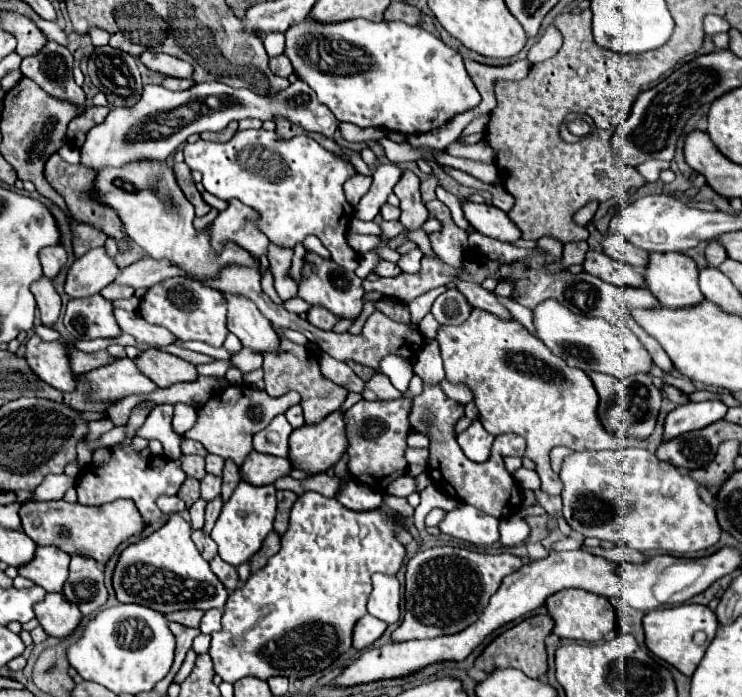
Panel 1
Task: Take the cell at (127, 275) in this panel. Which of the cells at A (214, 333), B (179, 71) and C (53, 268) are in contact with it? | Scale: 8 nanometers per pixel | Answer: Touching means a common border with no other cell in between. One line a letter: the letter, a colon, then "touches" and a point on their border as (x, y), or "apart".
A: touches (173, 277)
B: apart
C: apart

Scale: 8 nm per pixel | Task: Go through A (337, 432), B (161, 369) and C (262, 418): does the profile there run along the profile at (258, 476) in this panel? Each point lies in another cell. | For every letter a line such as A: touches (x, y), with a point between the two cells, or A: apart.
A: touches (289, 462)
B: apart
C: touches (245, 457)

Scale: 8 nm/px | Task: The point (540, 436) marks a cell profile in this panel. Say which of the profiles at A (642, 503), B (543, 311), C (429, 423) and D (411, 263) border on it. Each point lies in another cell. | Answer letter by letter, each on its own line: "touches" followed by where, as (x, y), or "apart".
A: touches (601, 449)
B: touches (561, 357)
C: touches (518, 435)
D: apart

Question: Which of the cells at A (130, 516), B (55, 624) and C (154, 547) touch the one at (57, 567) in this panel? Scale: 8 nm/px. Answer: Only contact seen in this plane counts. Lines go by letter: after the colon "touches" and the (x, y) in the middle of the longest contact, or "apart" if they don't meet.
A: touches (56, 547)
B: touches (54, 591)
C: apart

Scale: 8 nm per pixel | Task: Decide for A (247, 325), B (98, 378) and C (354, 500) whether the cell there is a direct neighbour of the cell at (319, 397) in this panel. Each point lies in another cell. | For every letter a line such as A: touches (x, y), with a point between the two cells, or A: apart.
A: touches (278, 344)
B: apart
C: apart

